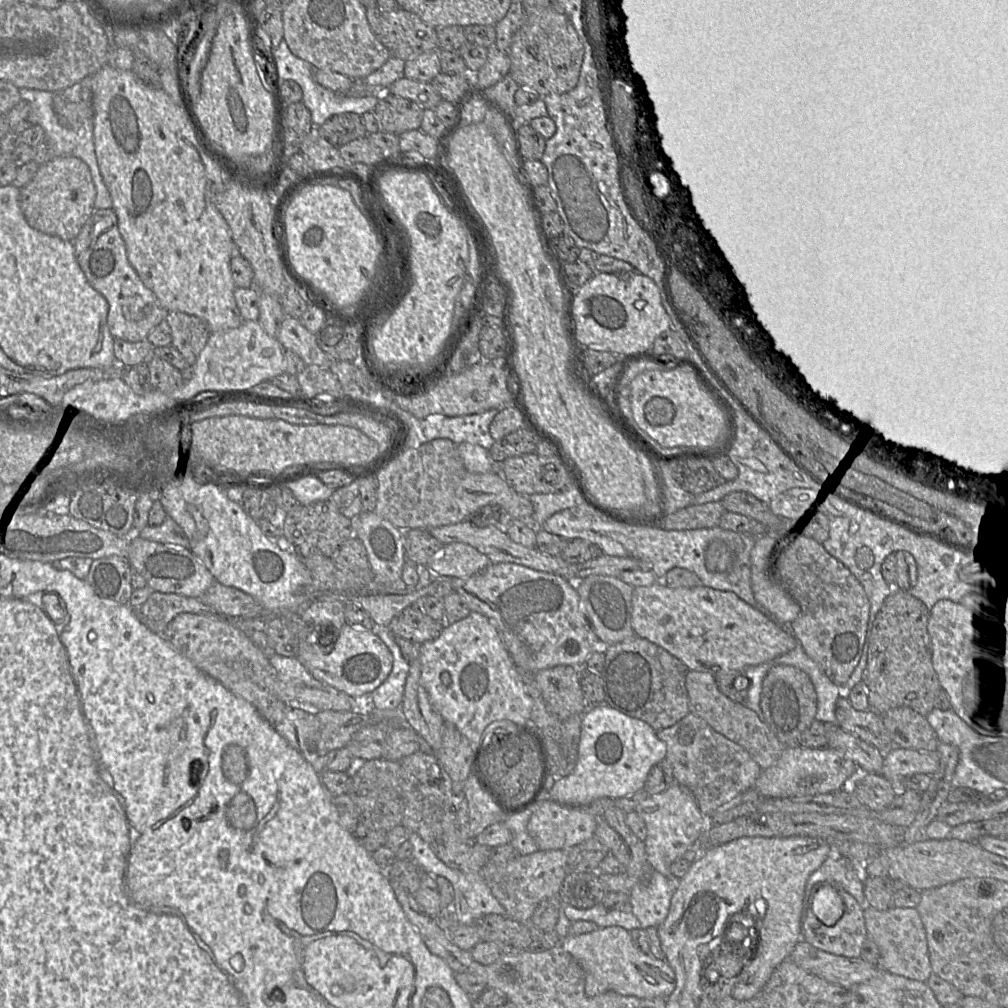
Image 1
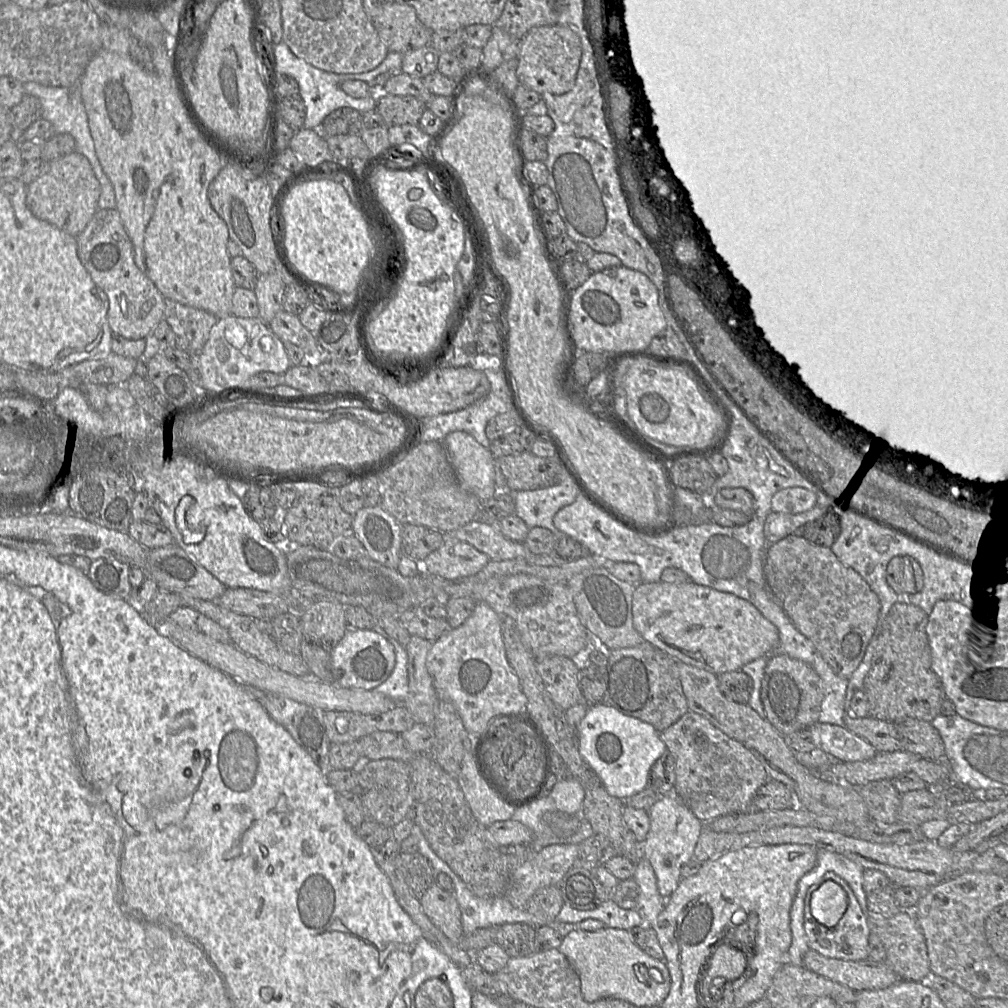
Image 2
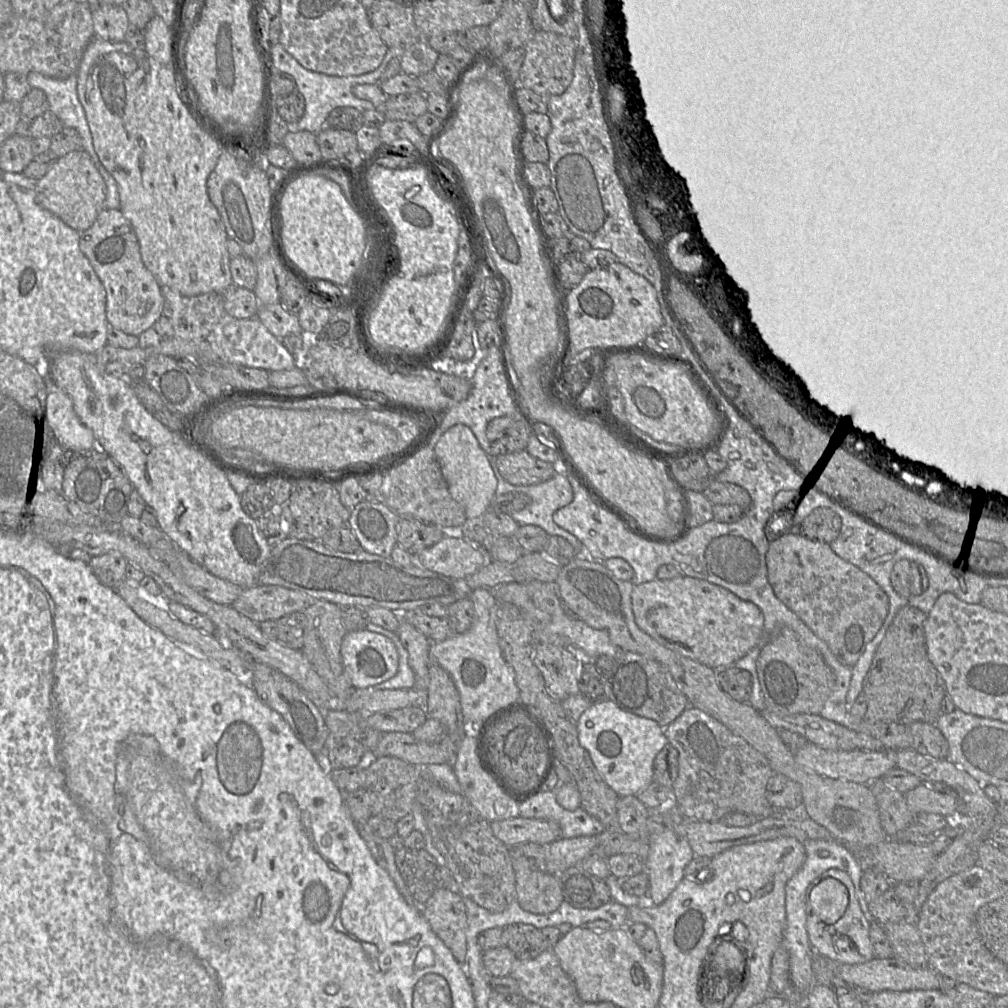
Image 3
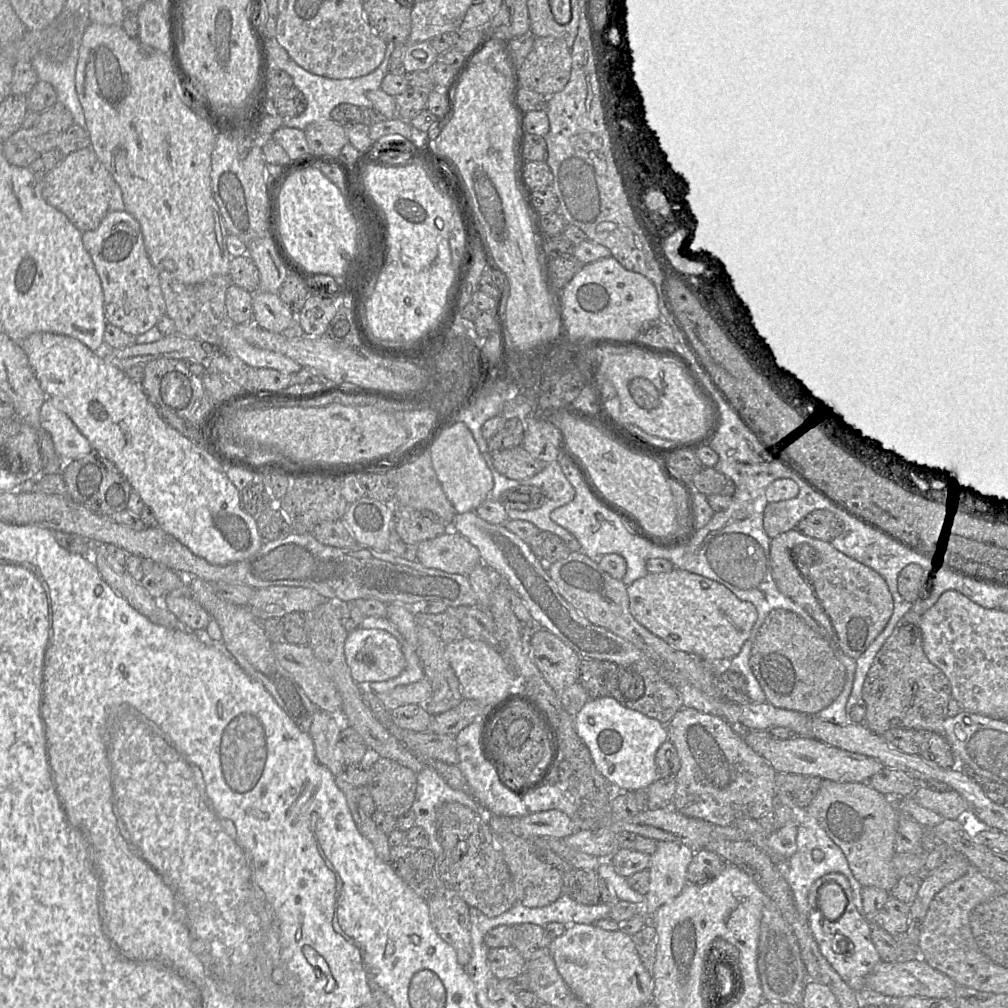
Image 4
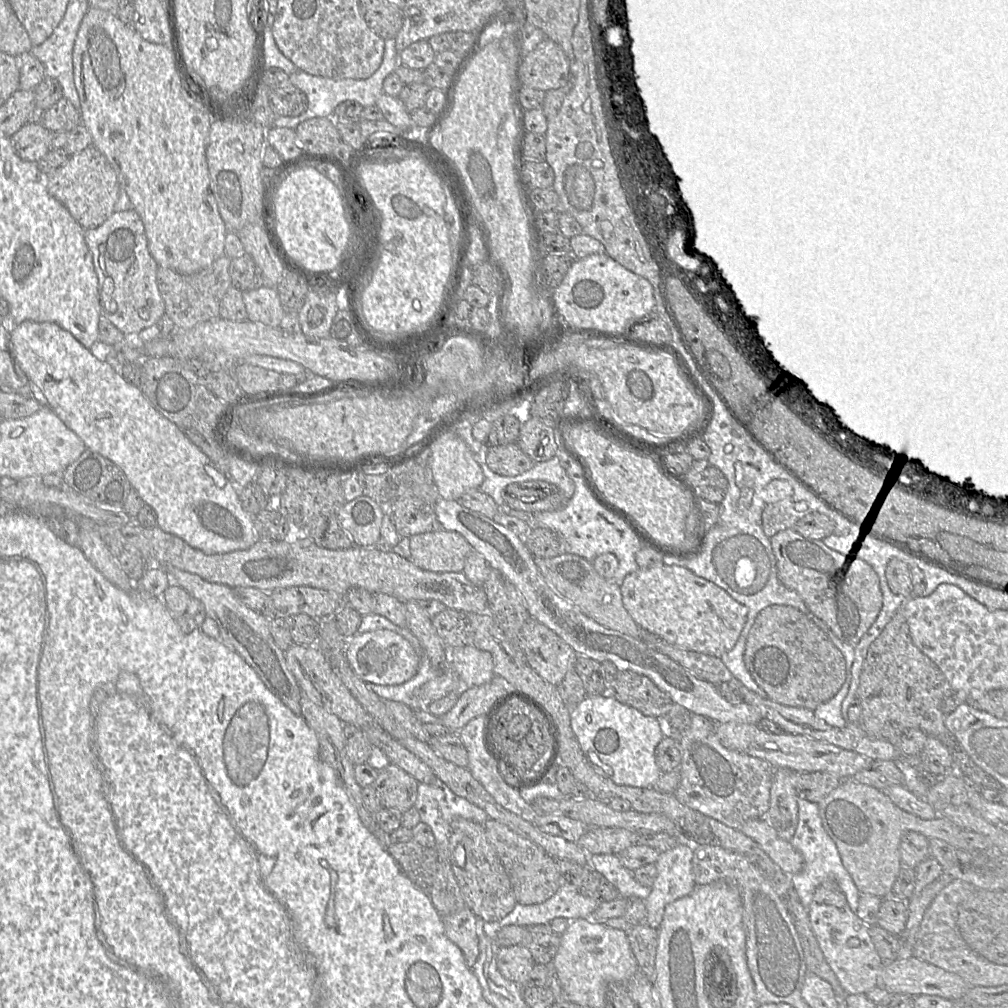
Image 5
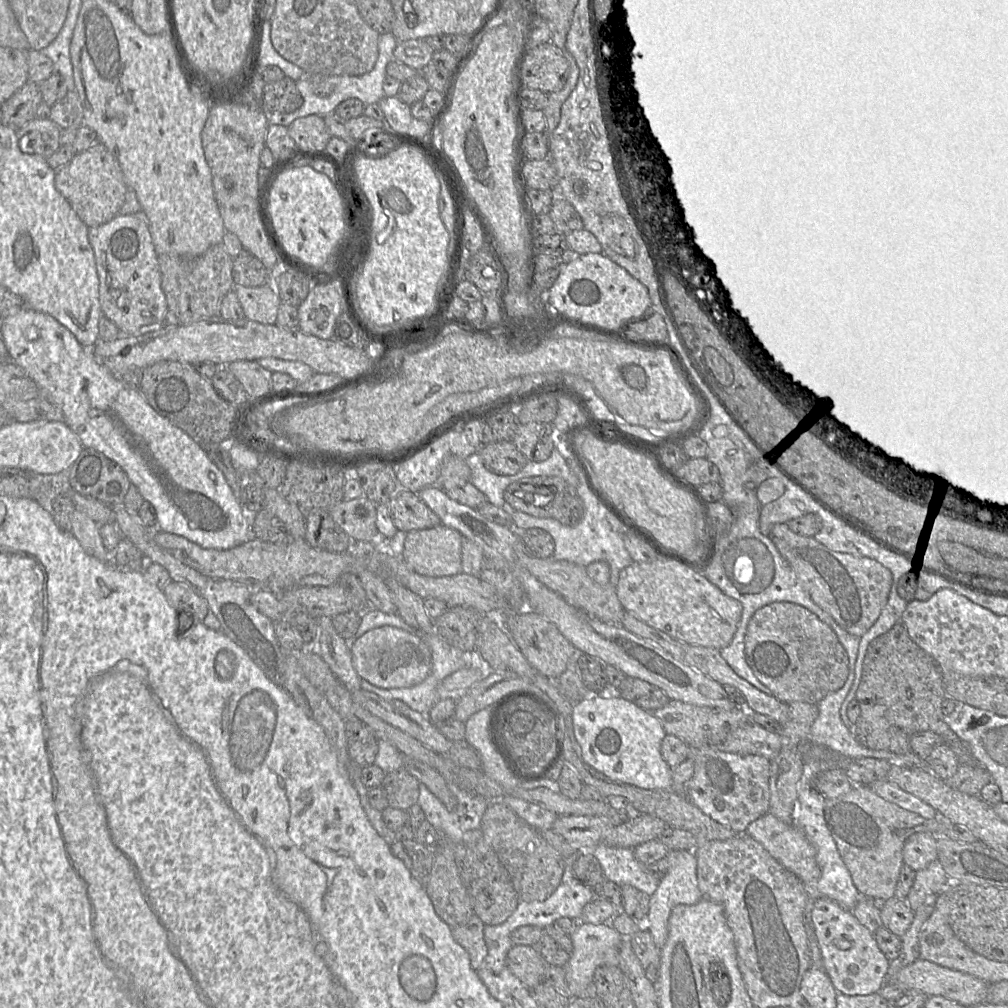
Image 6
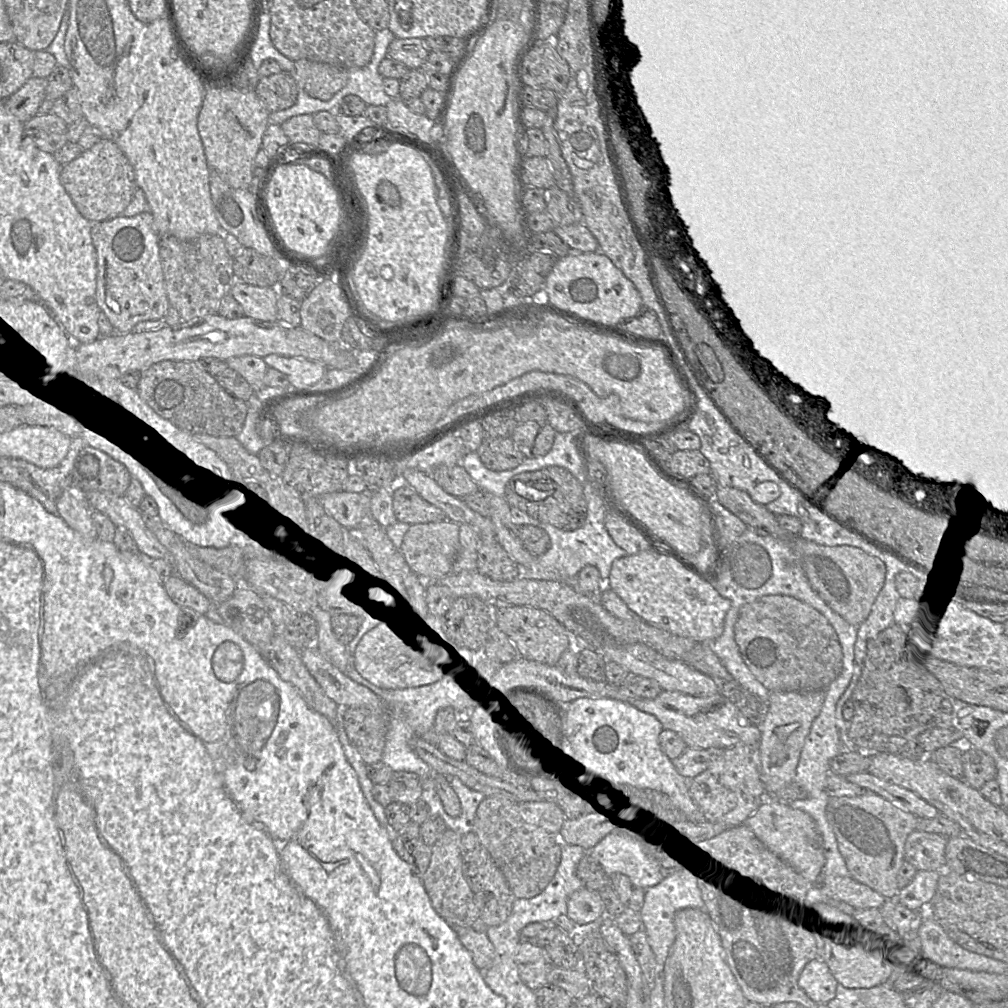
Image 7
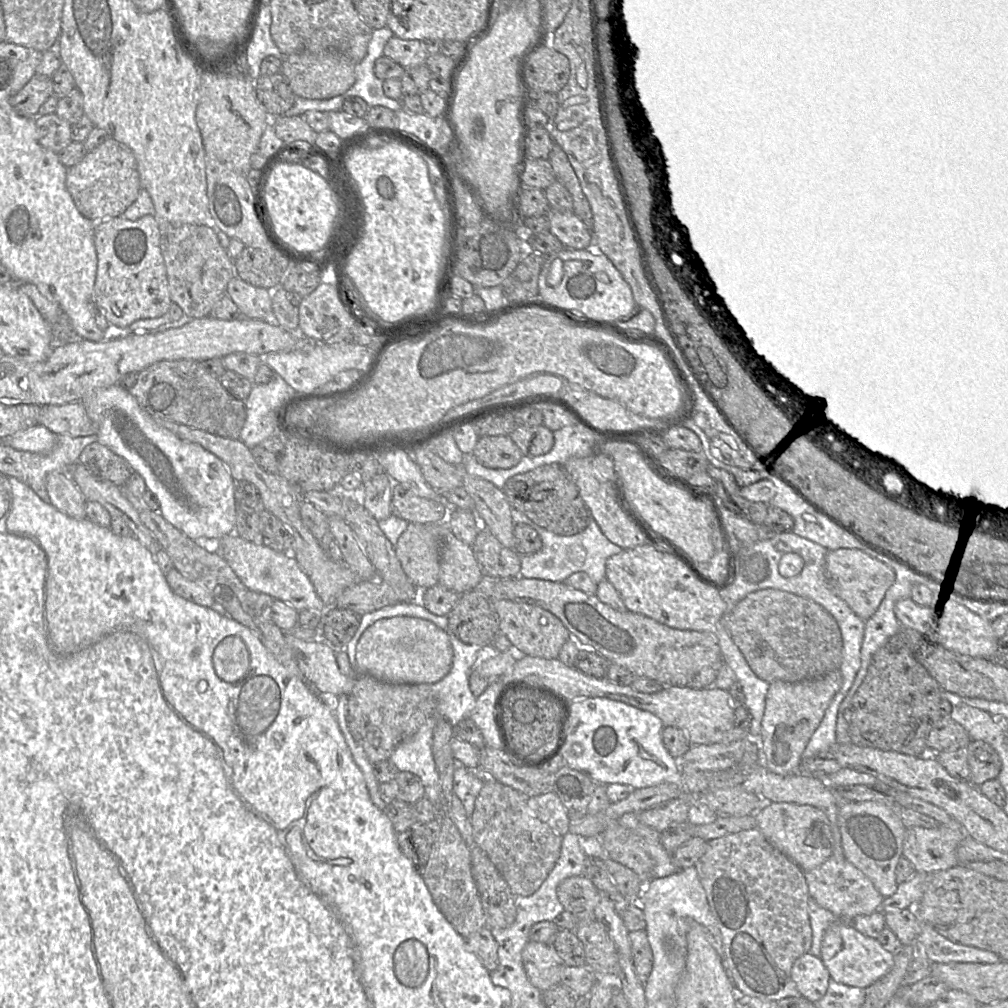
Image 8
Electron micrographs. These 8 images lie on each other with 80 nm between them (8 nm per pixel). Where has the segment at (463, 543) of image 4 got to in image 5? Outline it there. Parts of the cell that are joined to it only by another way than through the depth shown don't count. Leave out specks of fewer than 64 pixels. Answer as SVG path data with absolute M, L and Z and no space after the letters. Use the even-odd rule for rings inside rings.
M440 529L409 537L410 561L432 572L463 572L472 546L458 532Z

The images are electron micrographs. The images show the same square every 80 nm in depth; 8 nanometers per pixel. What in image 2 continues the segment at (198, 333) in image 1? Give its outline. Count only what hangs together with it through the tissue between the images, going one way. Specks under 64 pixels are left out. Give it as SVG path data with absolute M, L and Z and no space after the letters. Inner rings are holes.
M165 299L164 319L175 334L176 347L191 357L199 356L218 321L209 312L170 299Z

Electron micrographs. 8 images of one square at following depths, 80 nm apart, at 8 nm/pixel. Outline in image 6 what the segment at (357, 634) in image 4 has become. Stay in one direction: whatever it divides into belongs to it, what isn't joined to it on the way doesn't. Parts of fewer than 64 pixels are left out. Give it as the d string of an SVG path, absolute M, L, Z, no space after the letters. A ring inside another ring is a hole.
M384 625L365 632L351 647L353 666L360 678L383 689L408 688L424 681L432 669L429 645L417 635Z

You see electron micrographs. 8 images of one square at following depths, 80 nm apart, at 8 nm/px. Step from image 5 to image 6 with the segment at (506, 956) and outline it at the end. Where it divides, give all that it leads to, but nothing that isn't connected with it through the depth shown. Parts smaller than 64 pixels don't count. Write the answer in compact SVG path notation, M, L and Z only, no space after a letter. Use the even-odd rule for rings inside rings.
M530 945L512 946L506 957L506 965L527 988L534 988L541 983L547 966Z

